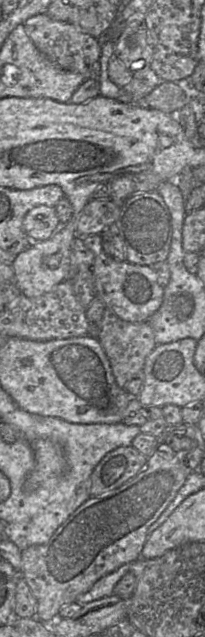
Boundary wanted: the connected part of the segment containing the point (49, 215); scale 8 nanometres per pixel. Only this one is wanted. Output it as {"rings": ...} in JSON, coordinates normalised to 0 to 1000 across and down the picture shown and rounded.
{"rings":[[[195,322],[141,330],[112,344],[112,361],[151,380],[239,375],[293,356],[268,325]]]}

